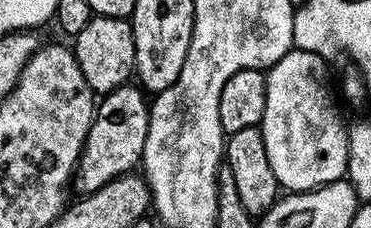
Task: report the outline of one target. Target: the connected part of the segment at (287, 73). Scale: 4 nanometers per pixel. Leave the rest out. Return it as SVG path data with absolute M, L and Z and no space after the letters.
M293 50L285 54L277 64L267 69L266 75L266 110L264 111L264 121L258 127L266 142L266 158L270 158L270 166L276 175L276 181L280 183L281 189L293 192L310 192L314 188L320 188L324 184L332 184L335 180L345 179L348 170L348 129L346 120L340 117L340 108L336 105L336 100L332 97L332 88L328 85L328 68L325 57L314 54L313 52L302 52Z

